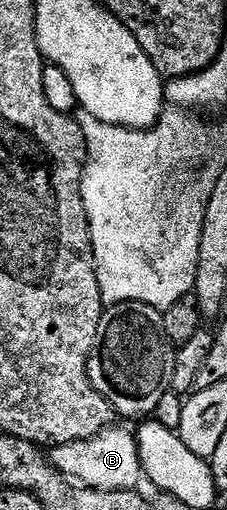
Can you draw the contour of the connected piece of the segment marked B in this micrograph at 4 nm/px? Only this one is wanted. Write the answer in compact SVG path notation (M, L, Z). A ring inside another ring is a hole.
M102 430L84 442L70 442L54 447L49 461L72 482L86 486L89 490L133 490L144 481L144 472L138 456L136 435L130 430Z

